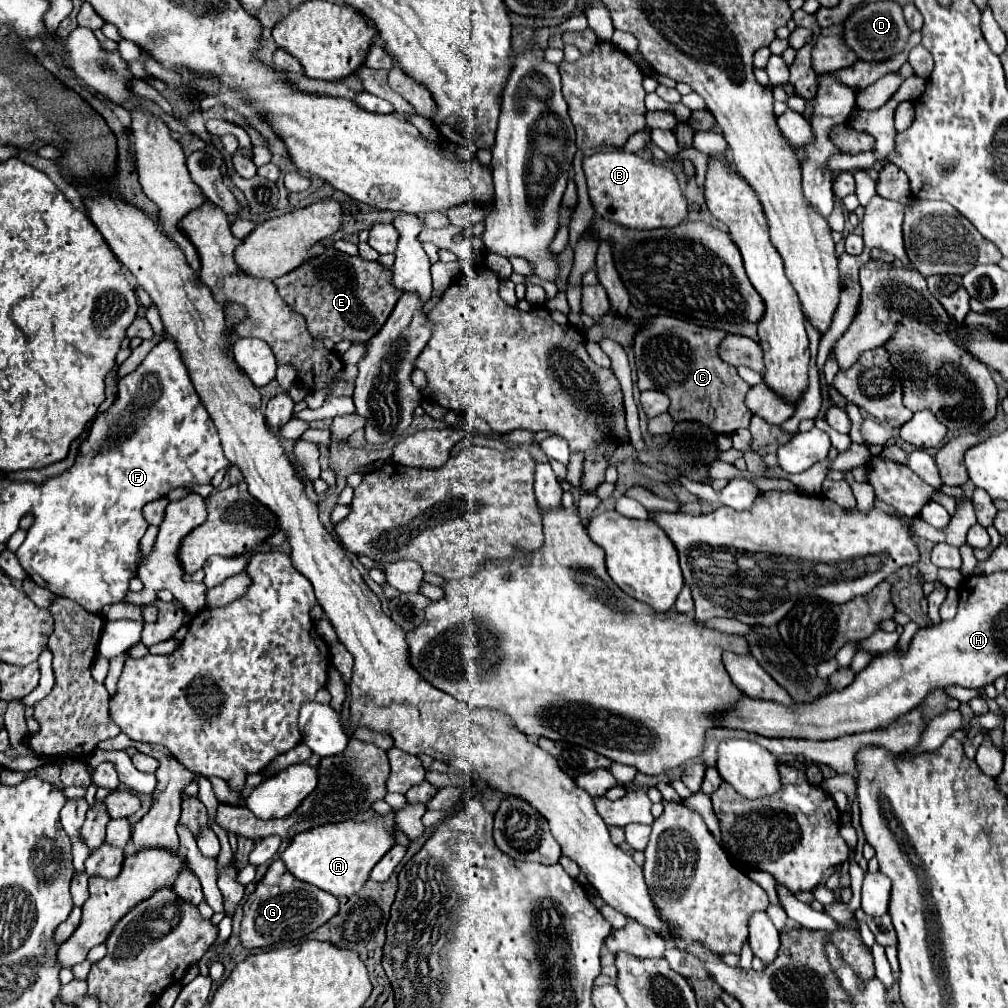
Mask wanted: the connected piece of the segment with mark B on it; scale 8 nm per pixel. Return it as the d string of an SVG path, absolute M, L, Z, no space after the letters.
M597 152L583 158L583 172L593 210L605 220L629 228L665 228L677 226L687 218L687 202L667 166L645 162L627 152Z

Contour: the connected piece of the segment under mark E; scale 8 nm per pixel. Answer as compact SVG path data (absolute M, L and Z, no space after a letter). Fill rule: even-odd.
M327 248L321 256L315 256L293 272L277 278L275 286L283 300L305 316L313 338L331 338L333 342L371 340L383 328L401 296L391 286L391 270L379 262L347 256L335 248Z

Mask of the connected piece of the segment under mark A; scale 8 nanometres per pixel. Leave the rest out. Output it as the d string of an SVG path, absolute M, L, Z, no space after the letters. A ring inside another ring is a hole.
M395 812L387 816L373 816L369 820L345 820L335 824L323 824L293 838L291 846L281 854L281 860L289 872L333 896L353 896L369 880L371 868L391 850L395 844L397 824Z

